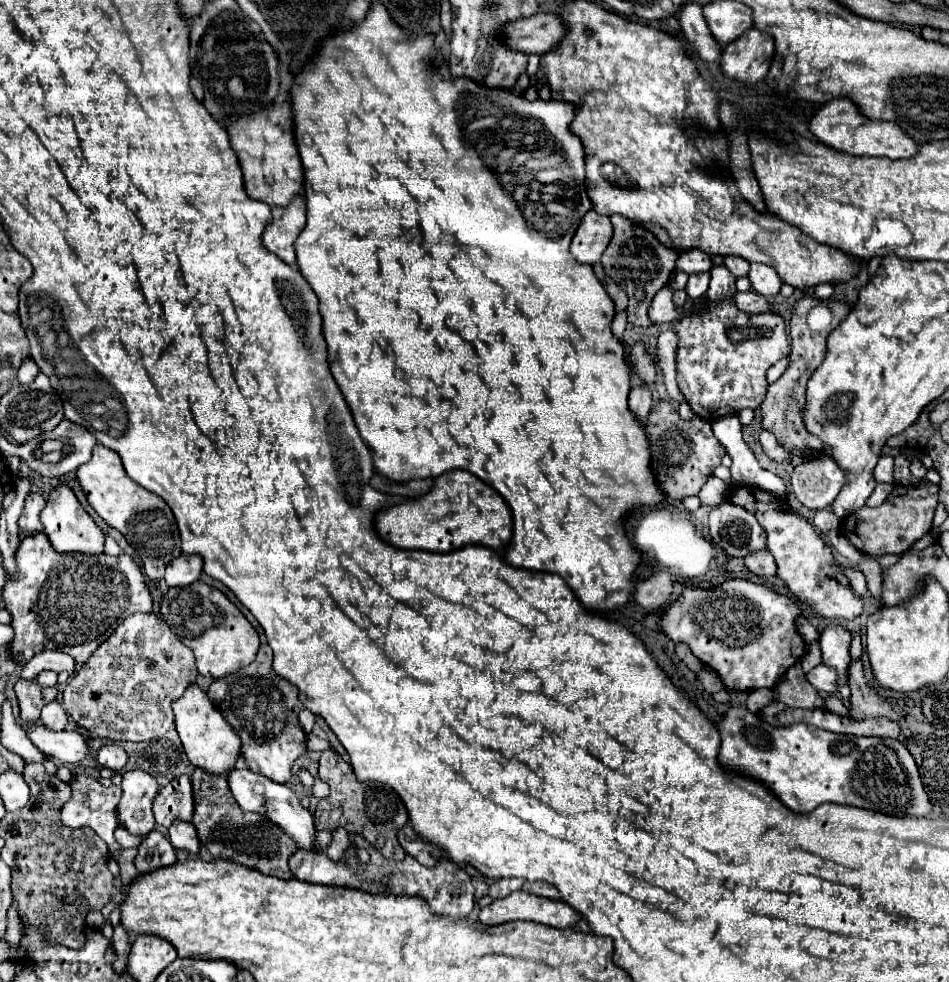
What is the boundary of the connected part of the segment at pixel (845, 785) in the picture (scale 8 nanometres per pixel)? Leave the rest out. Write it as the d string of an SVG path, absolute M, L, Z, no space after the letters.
M730 708L728 714L722 718L722 722L718 724L718 730L722 736L722 748L720 748L722 766L738 770L742 774L750 774L750 778L764 782L778 796L778 800L784 802L784 806L788 806L794 812L808 814L824 802L858 806L890 816L920 818L920 816L930 816L932 812L932 802L924 790L914 758L910 756L908 748L894 738L846 736L820 730L810 724L792 724L786 728L776 728L746 708Z

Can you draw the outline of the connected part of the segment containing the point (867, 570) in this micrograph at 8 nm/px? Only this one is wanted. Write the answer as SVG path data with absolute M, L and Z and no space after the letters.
M862 554L862 560L858 562L858 570L864 574L868 590L872 592L872 596L876 600L880 600L880 592L882 592L882 568L880 568L878 560L874 560L870 554Z

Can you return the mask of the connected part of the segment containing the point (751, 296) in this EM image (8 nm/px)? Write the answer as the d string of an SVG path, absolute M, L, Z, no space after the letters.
M736 292L734 302L738 304L740 310L748 314L764 314L764 312L774 312L770 302L764 296L758 296L758 292Z

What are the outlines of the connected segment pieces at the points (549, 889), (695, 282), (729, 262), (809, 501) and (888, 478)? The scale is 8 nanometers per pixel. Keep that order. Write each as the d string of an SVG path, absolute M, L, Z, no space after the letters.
M526 882L524 884L524 890L530 892L530 894L536 894L536 896L552 898L552 900L558 900L560 898L558 888L554 884L548 884L548 882Z
M700 272L700 274L692 274L688 278L688 286L686 286L686 294L692 298L692 300L700 300L706 290L708 290L708 284L710 284L710 272Z
M726 256L724 266L734 274L734 276L746 276L748 274L748 262L742 260L740 256Z
M822 456L820 460L798 464L792 472L790 484L794 496L806 508L820 510L834 502L840 488L846 484L846 472L838 468L832 456Z
M880 456L876 468L872 470L872 476L876 482L892 484L892 456Z

